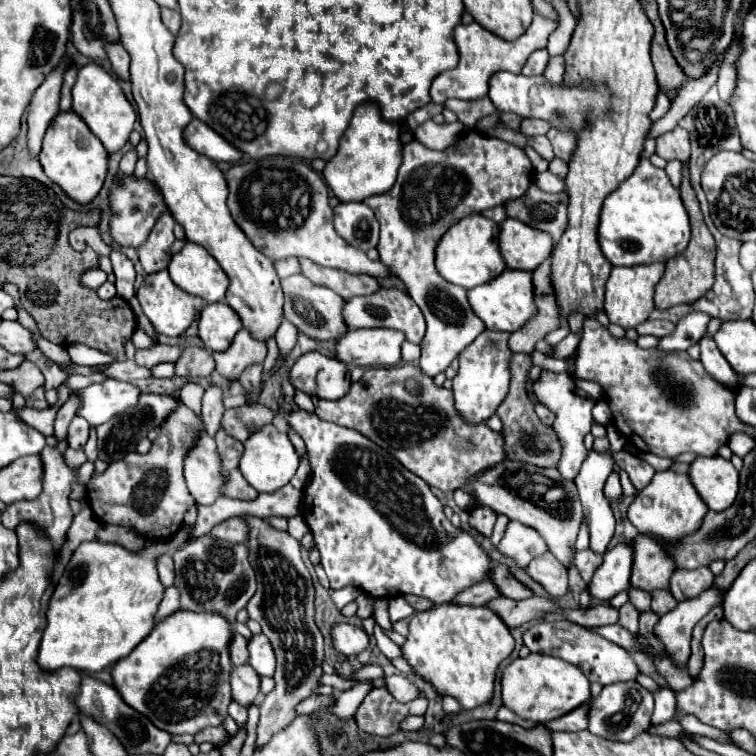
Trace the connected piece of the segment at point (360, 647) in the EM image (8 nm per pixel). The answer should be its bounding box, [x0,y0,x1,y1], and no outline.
[330,623,370,657]

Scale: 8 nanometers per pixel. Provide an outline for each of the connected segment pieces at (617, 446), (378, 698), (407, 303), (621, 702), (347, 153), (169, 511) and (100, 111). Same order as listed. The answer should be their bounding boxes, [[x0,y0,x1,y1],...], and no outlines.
[[574,433,626,553],[354,689,428,737],[342,287,426,343],[588,681,654,741],[324,103,400,201],[86,403,204,541],[72,63,136,153]]

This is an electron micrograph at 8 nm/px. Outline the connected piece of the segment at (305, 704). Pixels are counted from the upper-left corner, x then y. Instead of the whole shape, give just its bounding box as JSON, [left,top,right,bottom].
[296,695,334,716]

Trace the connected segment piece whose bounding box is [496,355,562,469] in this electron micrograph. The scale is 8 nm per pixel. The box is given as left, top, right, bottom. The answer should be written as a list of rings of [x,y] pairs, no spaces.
[[[512,355],[508,369],[510,369],[510,391],[504,399],[504,403],[498,407],[498,417],[502,419],[502,435],[504,435],[504,453],[506,459],[512,461],[522,461],[530,463],[534,467],[558,467],[560,455],[562,455],[562,445],[558,441],[558,435],[552,427],[540,423],[540,419],[534,413],[534,403],[526,393],[528,385],[528,369],[532,365],[530,355]]]

